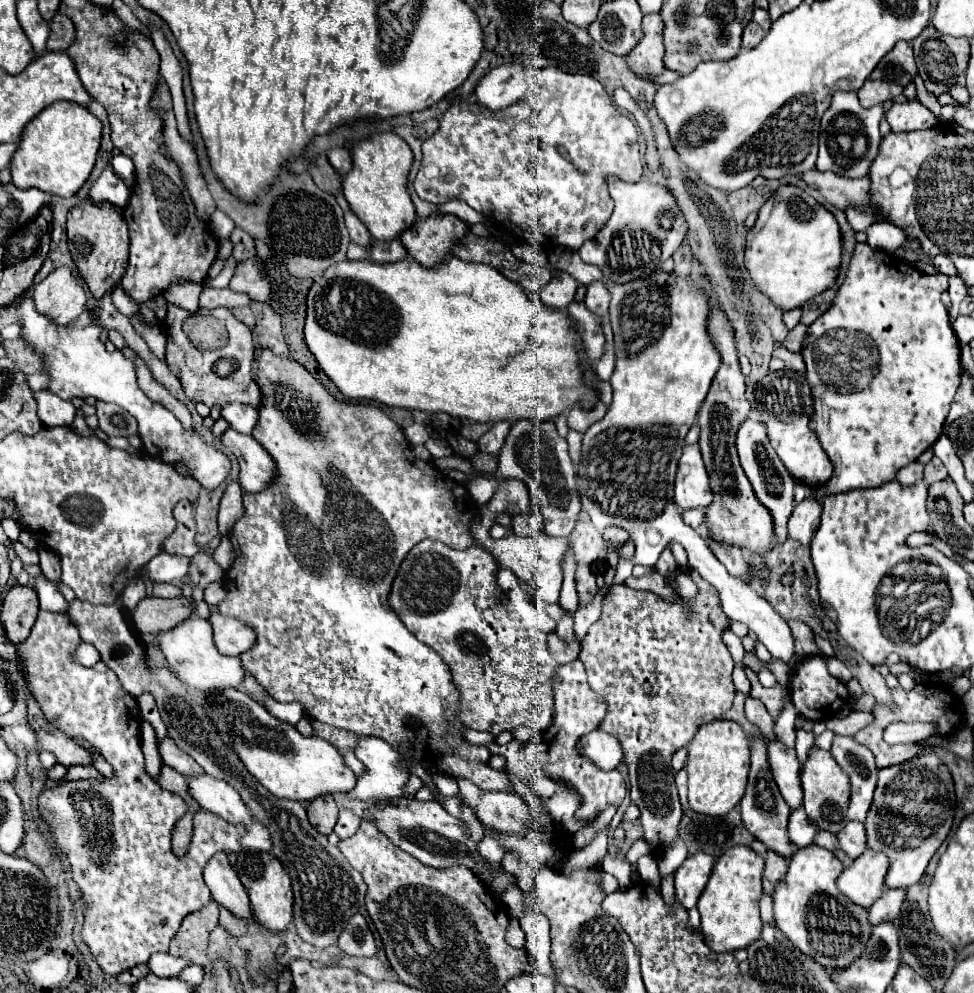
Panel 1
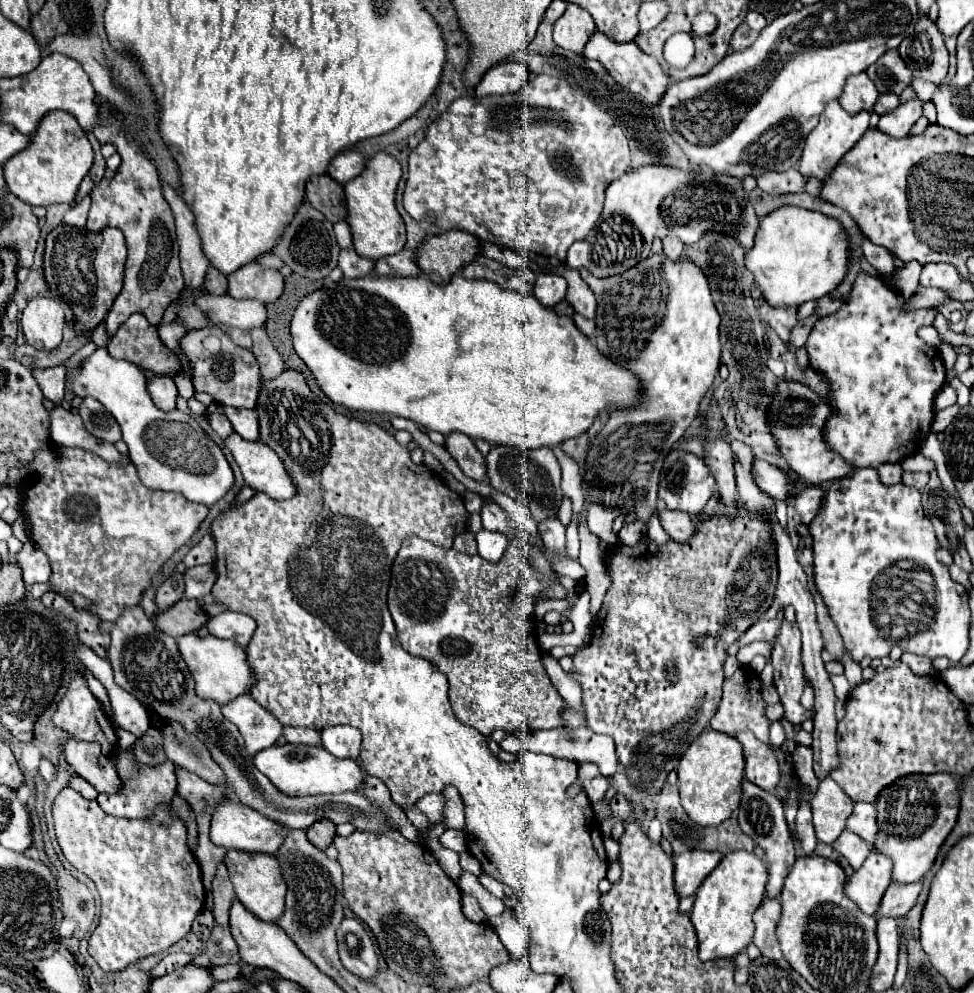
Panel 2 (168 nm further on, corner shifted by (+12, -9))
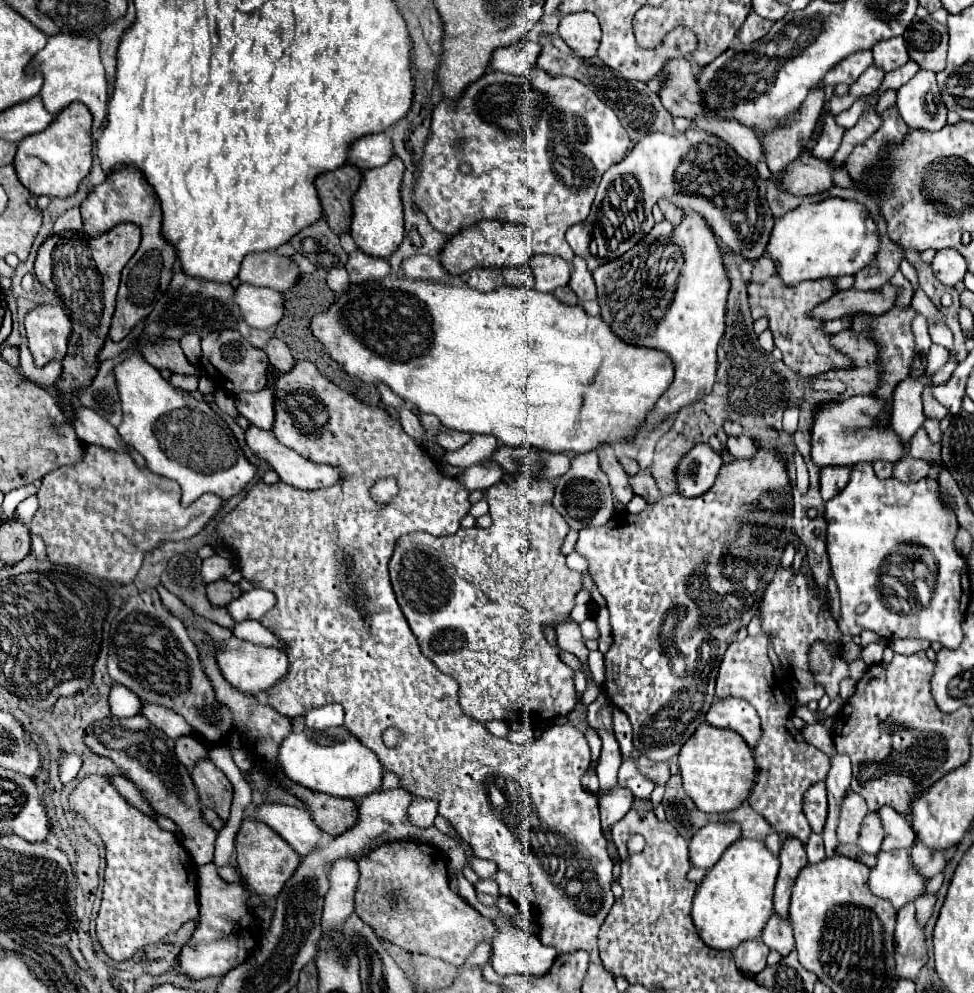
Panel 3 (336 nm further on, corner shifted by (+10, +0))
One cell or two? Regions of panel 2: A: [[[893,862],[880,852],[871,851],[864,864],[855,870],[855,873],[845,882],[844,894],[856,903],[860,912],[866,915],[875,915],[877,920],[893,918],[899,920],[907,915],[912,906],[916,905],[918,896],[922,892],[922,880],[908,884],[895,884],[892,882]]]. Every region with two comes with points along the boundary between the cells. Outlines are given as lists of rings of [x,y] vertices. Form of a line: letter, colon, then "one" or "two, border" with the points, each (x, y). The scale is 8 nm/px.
A: two, border (891, 881), (881, 896), (875, 914)

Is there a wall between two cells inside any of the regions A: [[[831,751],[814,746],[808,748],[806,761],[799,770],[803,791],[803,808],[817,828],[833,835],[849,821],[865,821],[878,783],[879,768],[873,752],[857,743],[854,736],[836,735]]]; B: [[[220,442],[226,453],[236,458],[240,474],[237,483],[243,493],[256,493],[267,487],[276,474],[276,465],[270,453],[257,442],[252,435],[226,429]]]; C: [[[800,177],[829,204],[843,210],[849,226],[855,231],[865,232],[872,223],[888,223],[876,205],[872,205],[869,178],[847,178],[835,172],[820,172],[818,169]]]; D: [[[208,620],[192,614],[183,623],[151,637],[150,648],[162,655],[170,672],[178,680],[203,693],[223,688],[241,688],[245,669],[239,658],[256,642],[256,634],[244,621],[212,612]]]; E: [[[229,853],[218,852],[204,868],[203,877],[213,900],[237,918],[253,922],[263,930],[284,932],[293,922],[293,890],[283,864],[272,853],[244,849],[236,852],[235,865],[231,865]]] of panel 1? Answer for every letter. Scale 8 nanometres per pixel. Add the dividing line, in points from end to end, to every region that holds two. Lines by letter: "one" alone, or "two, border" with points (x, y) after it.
A: two, border (831, 751), (833, 759), (849, 781), (849, 799), (846, 810), (849, 820)
B: one
C: two, border (844, 212), (851, 206), (856, 207), (866, 212), (875, 222)
D: two, border (208, 620), (215, 647), (222, 654), (238, 656)
E: two, border (233, 865), (237, 878), (247, 895), (252, 921)

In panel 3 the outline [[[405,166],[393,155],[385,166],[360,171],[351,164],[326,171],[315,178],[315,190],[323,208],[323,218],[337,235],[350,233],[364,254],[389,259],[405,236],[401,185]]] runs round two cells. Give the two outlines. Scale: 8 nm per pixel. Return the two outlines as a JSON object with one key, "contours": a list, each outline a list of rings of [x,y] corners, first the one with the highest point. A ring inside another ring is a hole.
{"contours":[[[[393,155],[385,166],[361,171],[361,183],[352,199],[350,236],[364,254],[389,259],[405,236],[404,211],[401,202],[401,185],[405,166],[401,158]]],[[[345,164],[315,178],[315,190],[323,208],[323,218],[337,235],[348,233],[352,223],[352,199],[361,183],[361,171]]]]}

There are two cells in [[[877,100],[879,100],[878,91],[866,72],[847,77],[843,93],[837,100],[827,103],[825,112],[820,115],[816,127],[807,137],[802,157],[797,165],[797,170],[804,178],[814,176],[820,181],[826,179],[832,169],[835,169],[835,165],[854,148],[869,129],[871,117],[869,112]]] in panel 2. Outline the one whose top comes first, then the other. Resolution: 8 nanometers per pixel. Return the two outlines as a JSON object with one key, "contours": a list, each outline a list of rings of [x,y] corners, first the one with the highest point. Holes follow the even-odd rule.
{"contours":[[[[866,72],[848,76],[843,93],[837,98],[844,112],[850,115],[860,110],[870,112],[877,100],[879,100],[878,91],[872,80],[867,77]]],[[[837,100],[828,102],[825,112],[820,115],[816,127],[812,129],[810,135],[807,137],[802,157],[797,165],[797,170],[804,178],[814,176],[820,181],[826,179],[835,169],[842,157],[854,148],[854,145],[860,141],[867,129],[869,129],[870,113],[866,110],[860,110],[854,115],[844,112],[840,103]]]]}

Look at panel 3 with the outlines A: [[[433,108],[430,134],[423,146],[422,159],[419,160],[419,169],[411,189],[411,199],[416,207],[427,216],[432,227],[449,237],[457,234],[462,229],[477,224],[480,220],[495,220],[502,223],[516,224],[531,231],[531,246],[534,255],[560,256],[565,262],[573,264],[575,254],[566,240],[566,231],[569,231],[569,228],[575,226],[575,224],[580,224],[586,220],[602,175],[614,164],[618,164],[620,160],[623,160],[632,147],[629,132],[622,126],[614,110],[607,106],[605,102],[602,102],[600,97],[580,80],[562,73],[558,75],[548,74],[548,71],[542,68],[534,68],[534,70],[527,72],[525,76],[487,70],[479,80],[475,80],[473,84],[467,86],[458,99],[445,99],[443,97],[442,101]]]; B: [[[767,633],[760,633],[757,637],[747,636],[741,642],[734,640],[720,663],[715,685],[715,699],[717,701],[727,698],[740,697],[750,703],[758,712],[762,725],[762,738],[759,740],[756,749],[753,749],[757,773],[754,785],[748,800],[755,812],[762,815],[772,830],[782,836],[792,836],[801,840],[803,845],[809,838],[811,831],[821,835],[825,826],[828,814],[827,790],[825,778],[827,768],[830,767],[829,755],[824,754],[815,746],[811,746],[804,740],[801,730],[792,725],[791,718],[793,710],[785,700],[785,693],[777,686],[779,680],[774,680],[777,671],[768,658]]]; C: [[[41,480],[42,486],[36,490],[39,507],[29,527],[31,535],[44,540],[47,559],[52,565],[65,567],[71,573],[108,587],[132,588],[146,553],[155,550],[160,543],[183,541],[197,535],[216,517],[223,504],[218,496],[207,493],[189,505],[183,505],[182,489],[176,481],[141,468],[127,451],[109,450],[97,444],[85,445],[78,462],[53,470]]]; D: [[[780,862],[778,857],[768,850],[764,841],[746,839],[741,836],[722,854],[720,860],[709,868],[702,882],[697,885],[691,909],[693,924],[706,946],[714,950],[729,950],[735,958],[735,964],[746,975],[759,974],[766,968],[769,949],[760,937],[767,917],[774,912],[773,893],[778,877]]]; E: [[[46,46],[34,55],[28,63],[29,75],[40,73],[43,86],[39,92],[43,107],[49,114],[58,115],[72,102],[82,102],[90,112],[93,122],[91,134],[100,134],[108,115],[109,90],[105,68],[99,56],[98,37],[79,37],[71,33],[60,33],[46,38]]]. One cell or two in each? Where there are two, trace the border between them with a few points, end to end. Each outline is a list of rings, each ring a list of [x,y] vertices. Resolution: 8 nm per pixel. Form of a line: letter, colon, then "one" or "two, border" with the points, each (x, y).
A: one
B: two, border (824, 781), (820, 780), (814, 783), (802, 795), (803, 816), (811, 830)
C: one
D: two, border (759, 936), (742, 941), (733, 951)
E: one

